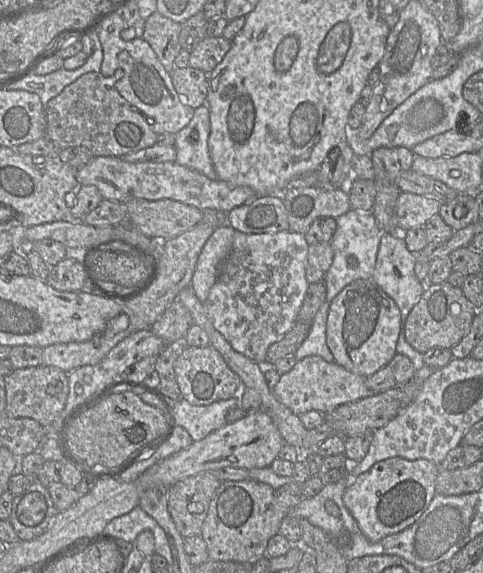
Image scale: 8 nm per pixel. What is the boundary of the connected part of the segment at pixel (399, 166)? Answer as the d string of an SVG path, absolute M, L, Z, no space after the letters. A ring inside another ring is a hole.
M381 147L371 154L376 186L372 214L382 232L400 232L396 208L398 197L402 191L397 185L397 178L404 171L411 170L414 156L412 150L404 147Z

